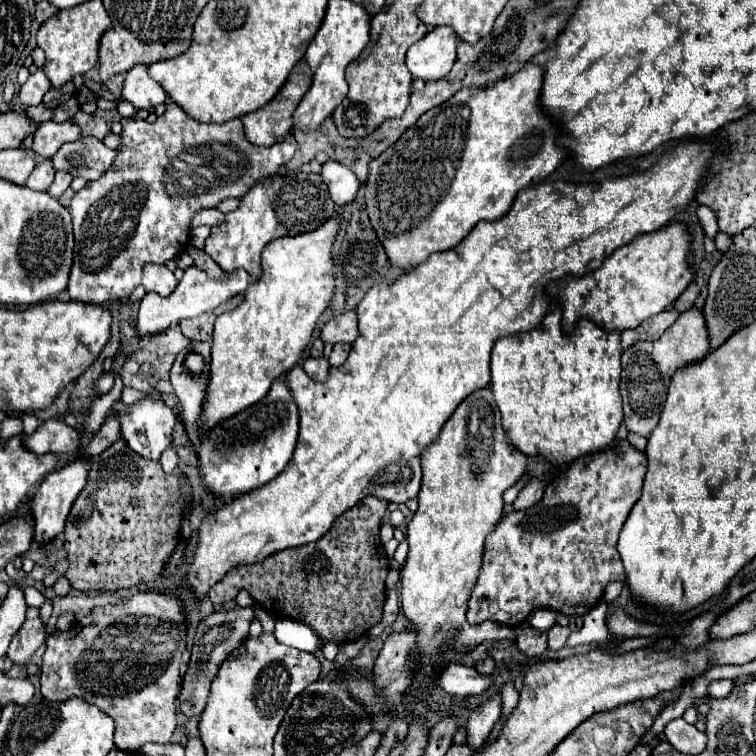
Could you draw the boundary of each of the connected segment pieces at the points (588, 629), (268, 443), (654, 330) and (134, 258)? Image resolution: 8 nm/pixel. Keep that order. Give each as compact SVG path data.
M600 600L588 614L584 614L584 626L578 632L572 632L566 640L566 646L575 647L578 644L590 644L590 642L606 642L608 640L608 629L606 627L606 616L608 604Z
M274 380L270 392L244 412L200 436L202 482L220 496L238 496L276 478L290 462L298 440L298 406L284 380Z
M662 310L654 318L648 318L646 322L642 322L638 328L624 330L620 334L622 336L622 348L626 350L628 346L632 346L634 342L640 342L640 340L646 340L646 342L658 340L660 334L666 332L676 322L678 316L680 316L680 312L676 312L676 310Z
M168 102L166 104L166 112L162 116L156 118L154 124L148 124L146 120L140 120L140 118L122 118L122 142L124 142L124 148L118 152L116 160L112 162L112 166L94 182L90 182L86 188L82 188L80 192L74 194L72 198L72 204L70 204L70 214L72 214L72 220L74 220L74 238L76 238L76 246L74 246L74 266L72 266L72 272L70 272L70 282L68 282L68 292L70 292L70 298L72 300L80 300L80 302L92 302L92 304L104 304L108 300L120 300L120 298L126 298L138 284L140 284L140 272L144 268L144 264L148 260L162 260L162 264L166 264L170 258L176 258L178 254L182 254L186 248L188 248L188 240L190 240L190 222L192 222L192 216L198 212L198 210L204 210L204 208L212 208L216 206L218 202L222 202L224 198L242 198L256 180L260 178L266 178L270 174L276 174L280 170L280 166L284 166L296 152L296 140L292 134L288 134L288 138L280 144L274 144L274 146L268 146L268 148L262 148L262 146L254 146L252 142L246 140L246 134L244 134L244 126L242 126L242 120L240 118L234 118L234 120L228 120L228 122L222 122L222 124L202 124L202 122L194 122L178 104L174 102Z

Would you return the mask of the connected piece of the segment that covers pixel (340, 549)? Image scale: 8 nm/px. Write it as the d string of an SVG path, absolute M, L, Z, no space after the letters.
M364 498L358 502L358 506L346 510L342 516L336 518L334 526L316 542L304 544L298 548L288 548L282 552L276 552L268 556L264 562L252 564L252 566L236 566L232 568L218 586L212 586L208 596L212 604L222 604L228 600L234 600L240 590L246 590L254 602L264 608L272 618L276 620L298 620L306 626L310 626L318 634L318 650L322 650L328 642L334 644L346 644L352 640L358 640L360 636L368 634L370 628L374 628L382 620L382 608L386 600L386 574L390 570L390 558L384 552L382 540L380 540L380 524L388 510L388 502L382 502L380 498Z

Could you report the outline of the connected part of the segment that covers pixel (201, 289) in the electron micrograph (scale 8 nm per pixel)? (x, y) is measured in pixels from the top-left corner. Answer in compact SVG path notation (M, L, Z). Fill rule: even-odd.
M190 266L184 272L184 278L178 282L176 290L162 298L154 292L148 292L142 302L140 302L140 312L138 312L138 332L140 336L148 336L148 334L158 334L174 324L178 324L184 318L196 318L204 312L210 312L214 308L218 308L222 302L230 300L236 294L242 294L246 288L250 286L250 276L246 274L246 270L236 270L236 276L224 276L224 278L210 278L206 276L204 270L200 270L198 266Z

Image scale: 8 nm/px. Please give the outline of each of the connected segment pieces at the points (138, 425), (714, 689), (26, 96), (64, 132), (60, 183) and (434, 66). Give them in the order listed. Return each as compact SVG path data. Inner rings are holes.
M142 398L134 404L124 404L122 400L116 402L108 416L118 416L120 420L120 436L122 440L126 440L126 444L140 456L148 458L148 460L154 460L158 462L160 460L160 454L172 444L172 432L174 432L174 424L176 424L176 414L170 406L166 406L162 400L156 400L156 398Z
M714 680L708 688L708 694L714 698L726 698L734 688L734 680Z
M38 68L34 74L30 74L28 82L20 86L18 96L20 96L22 106L28 108L28 106L36 106L36 104L40 104L40 102L42 102L42 96L48 92L48 88L50 88L50 80L46 78L44 70Z
M72 120L62 124L42 122L34 134L32 150L42 158L52 158L62 148L62 144L76 142L80 136L82 132L78 130L78 124L74 124Z
M56 172L56 178L52 182L52 186L48 188L48 194L54 196L54 198L60 198L60 194L72 184L74 176L72 174L66 174L66 172Z
M450 26L430 28L430 32L410 46L406 54L406 66L414 78L440 80L444 78L456 60L458 36Z

